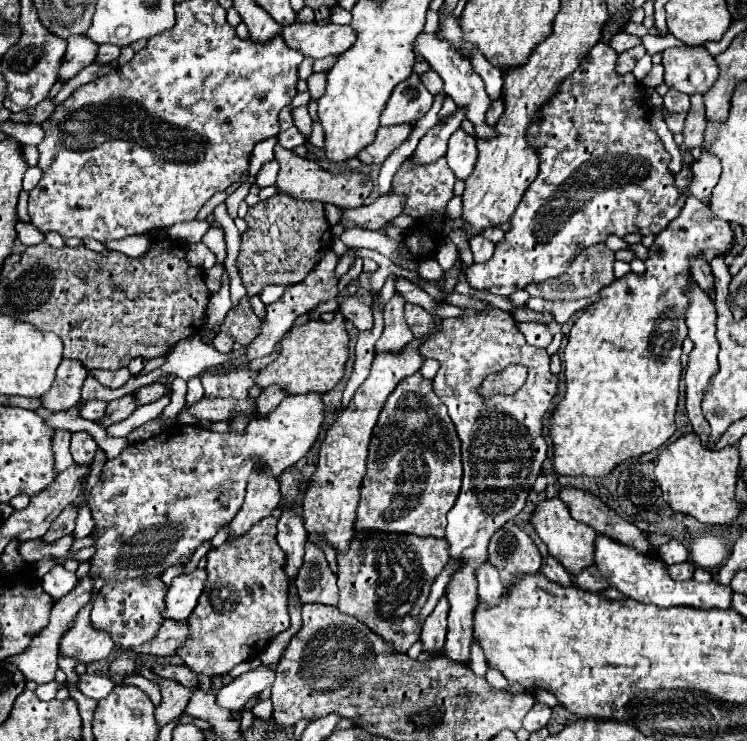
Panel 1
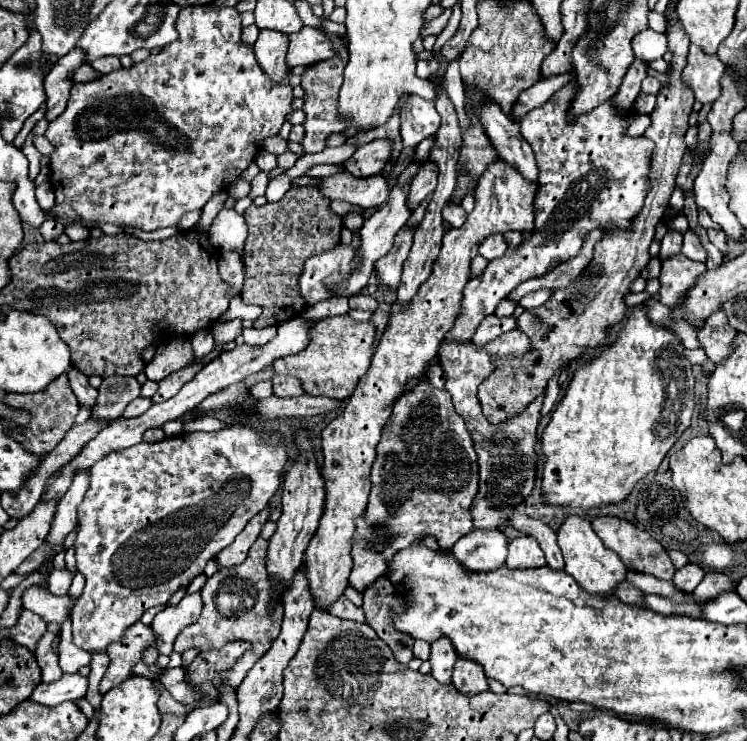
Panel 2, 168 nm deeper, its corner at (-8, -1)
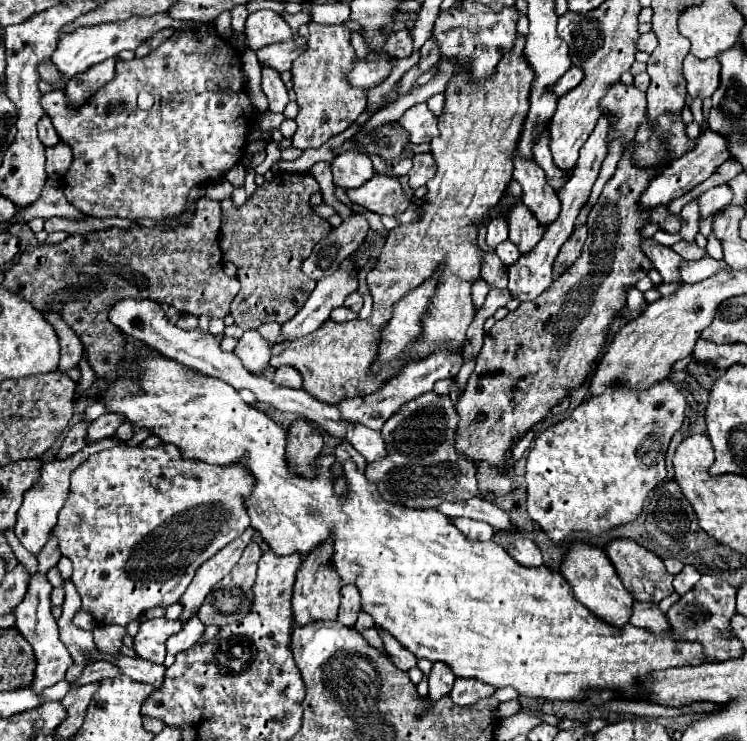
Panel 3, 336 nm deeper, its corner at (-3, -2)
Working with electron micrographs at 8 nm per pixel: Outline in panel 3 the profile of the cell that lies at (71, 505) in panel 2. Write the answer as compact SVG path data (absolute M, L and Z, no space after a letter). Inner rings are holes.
M49 538L49 542L45 544L45 550L41 550L41 554L37 554L39 560L39 572L31 578L29 582L29 590L25 600L17 606L15 614L17 614L17 630L23 634L23 638L33 646L35 652L35 660L37 660L37 668L35 668L35 678L29 684L29 690L35 692L37 696L43 694L45 688L57 684L59 680L65 678L65 670L73 664L73 658L69 654L69 650L65 648L65 644L59 640L59 630L55 624L55 618L51 616L51 602L49 602L49 594L53 590L53 586L47 582L47 570L51 566L55 566L61 558L61 552L57 550L57 540Z

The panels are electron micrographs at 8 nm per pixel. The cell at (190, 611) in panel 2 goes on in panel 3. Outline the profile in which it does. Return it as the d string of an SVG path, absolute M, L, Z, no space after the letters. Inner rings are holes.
M151 618L145 620L139 632L133 638L133 650L139 658L149 660L153 664L163 664L165 660L165 640L171 634L181 630L181 622L167 620L167 618Z

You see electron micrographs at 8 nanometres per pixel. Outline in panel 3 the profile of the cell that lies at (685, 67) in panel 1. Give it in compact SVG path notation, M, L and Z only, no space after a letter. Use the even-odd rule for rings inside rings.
M693 54L685 56L683 74L687 80L687 92L691 98L709 98L719 86L721 66L717 58L699 60Z

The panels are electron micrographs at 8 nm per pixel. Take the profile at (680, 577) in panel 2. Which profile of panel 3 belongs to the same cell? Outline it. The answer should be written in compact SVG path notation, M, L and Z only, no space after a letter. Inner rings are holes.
M685 566L685 568L675 576L675 582L673 582L675 592L677 592L677 594L687 594L687 592L697 584L699 578L701 578L701 574L699 574L699 570L697 570L695 566Z

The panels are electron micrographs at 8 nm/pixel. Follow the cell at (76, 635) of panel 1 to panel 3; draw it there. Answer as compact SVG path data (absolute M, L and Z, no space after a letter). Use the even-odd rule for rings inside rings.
M115 446L103 452L97 452L93 456L89 456L83 464L79 464L73 474L71 474L71 488L69 488L69 498L63 506L63 510L59 512L59 522L53 530L53 536L59 542L59 550L63 556L67 556L73 562L73 584L83 600L83 610L91 612L93 618L99 624L121 624L127 626L131 620L135 620L139 614L143 614L149 608L161 606L167 608L171 604L175 604L181 594L187 590L189 582L193 580L195 570L209 560L211 556L215 556L221 548L225 548L231 540L235 540L237 536L243 534L243 530L249 526L249 516L245 514L245 504L243 498L245 494L249 494L249 490L253 490L253 476L249 474L249 470L243 464L233 464L233 466L211 466L199 460L185 460L181 458L179 450L175 446L155 446L155 448L129 448L129 446Z

